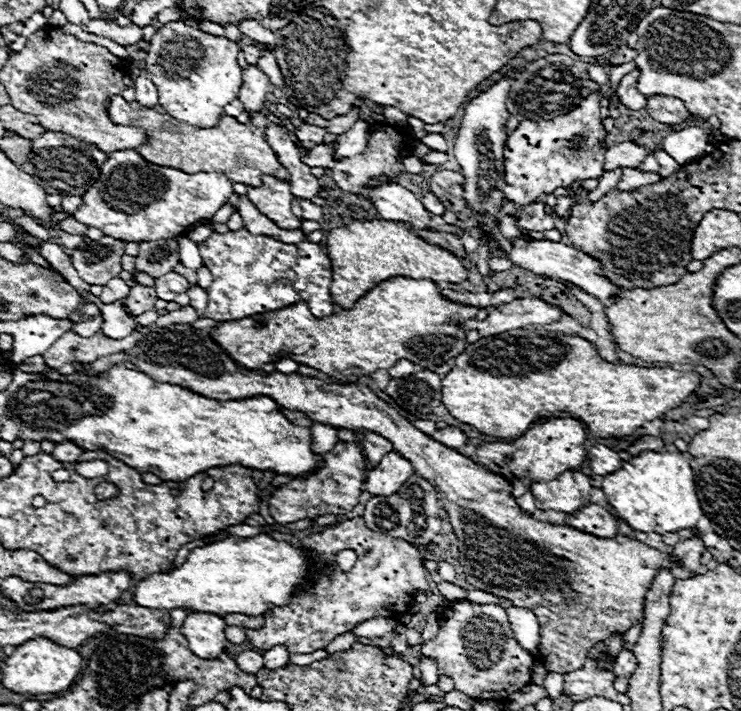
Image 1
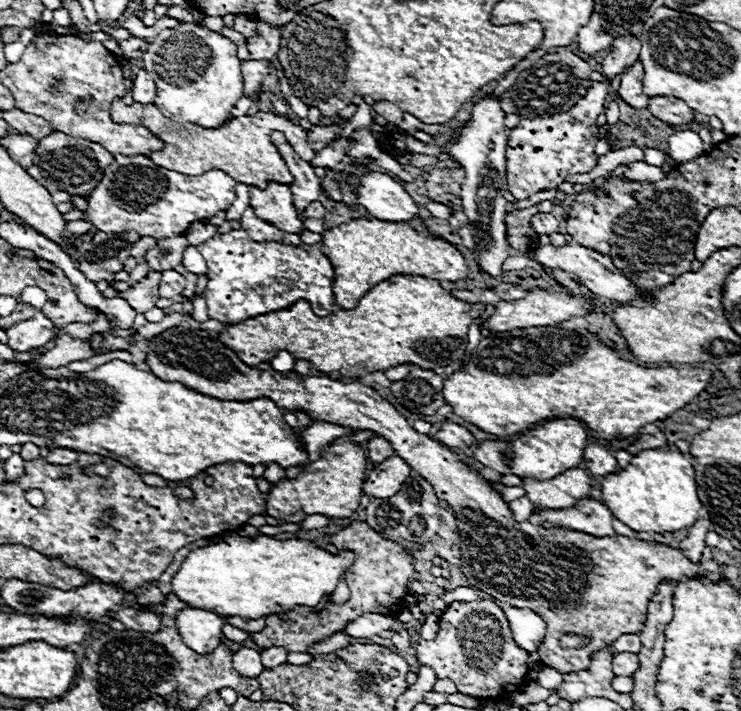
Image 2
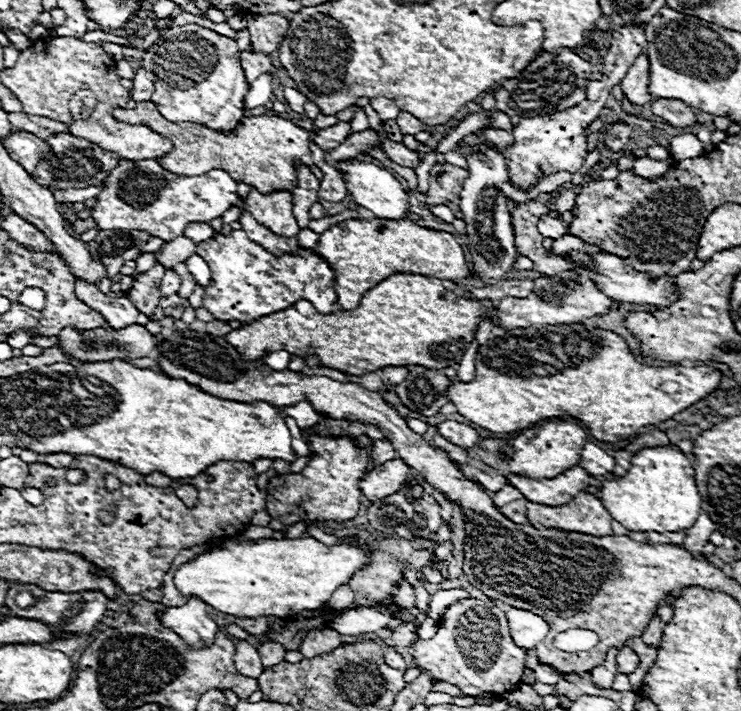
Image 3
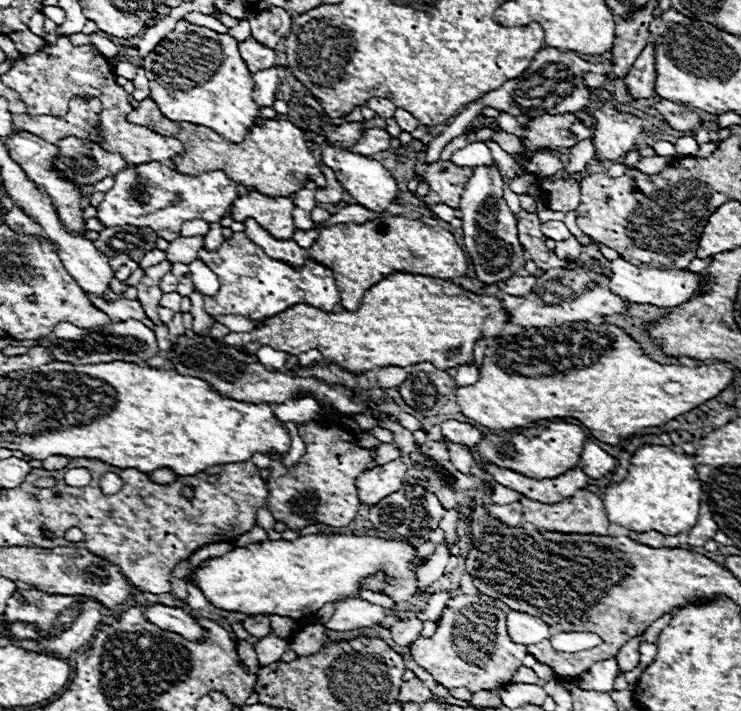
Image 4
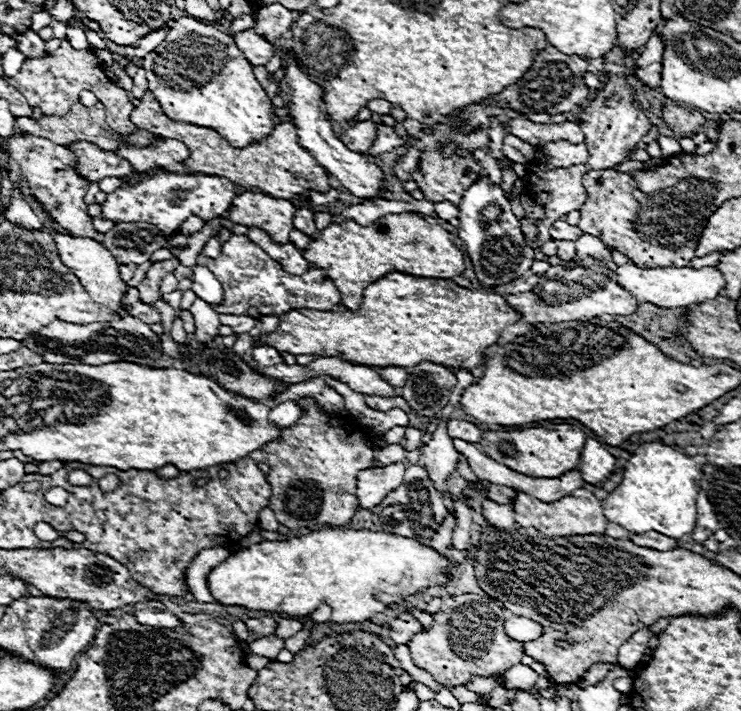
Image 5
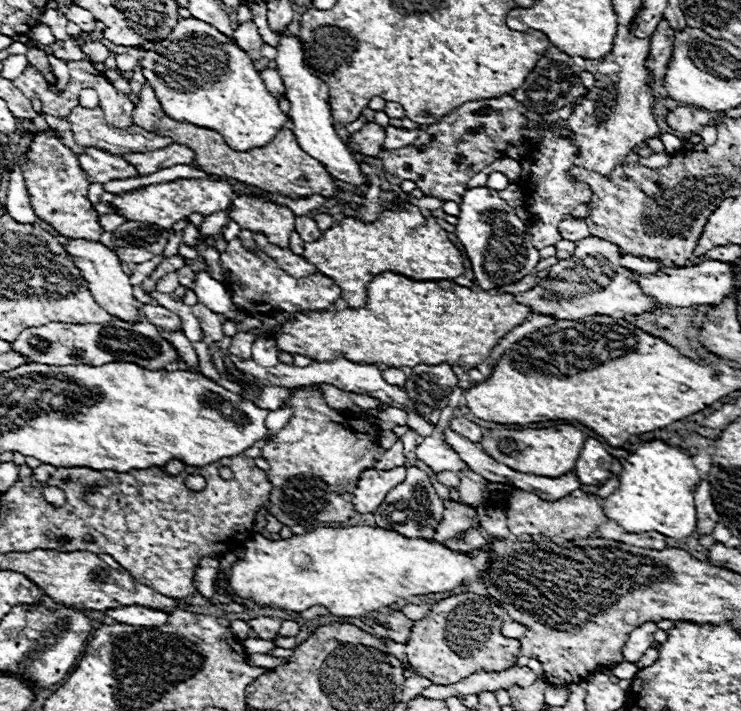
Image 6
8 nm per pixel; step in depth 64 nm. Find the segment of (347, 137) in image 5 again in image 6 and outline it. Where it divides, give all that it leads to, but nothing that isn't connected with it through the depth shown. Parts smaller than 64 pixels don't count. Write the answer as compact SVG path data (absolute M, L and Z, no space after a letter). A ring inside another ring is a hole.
M502 96L500 100L480 100L476 104L462 104L444 116L442 122L430 124L426 132L422 132L420 140L410 144L408 148L384 150L384 128L378 124L364 124L364 128L350 136L348 144L356 152L382 160L384 176L390 184L400 186L404 180L416 182L416 186L426 194L440 200L460 202L464 196L468 180L484 170L494 158L504 158L504 150L512 144L526 142L524 130L542 124L542 114L526 110L524 104L516 102L512 96ZM484 154L486 158L478 158Z

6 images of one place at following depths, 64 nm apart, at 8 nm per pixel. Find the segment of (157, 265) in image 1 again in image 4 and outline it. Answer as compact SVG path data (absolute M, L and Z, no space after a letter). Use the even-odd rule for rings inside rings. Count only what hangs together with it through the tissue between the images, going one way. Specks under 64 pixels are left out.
M190 236L190 238L176 238L174 242L170 242L170 248L166 250L168 254L168 262L176 264L190 264L198 258L198 250L204 246L204 236Z

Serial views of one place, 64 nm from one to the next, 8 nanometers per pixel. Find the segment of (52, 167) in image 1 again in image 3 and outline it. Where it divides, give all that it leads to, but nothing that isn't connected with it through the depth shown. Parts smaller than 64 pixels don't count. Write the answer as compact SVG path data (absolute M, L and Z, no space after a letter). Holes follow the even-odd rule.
M60 134L60 136L52 136L52 140L48 140L48 144L52 144L52 152L48 152L48 156L42 160L40 164L40 174L38 178L42 178L42 186L46 188L58 188L58 190L66 190L66 188L86 188L86 186L96 186L100 184L110 172L112 168L116 168L116 164L120 162L120 156L116 156L114 152L106 152L104 148L96 146L90 140L72 136L72 134Z

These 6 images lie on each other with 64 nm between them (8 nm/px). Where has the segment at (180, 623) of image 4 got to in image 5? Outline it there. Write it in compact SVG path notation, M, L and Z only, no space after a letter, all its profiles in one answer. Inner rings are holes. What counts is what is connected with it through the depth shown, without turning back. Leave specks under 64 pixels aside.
M156 608L134 610L134 616L144 626L154 626L154 628L176 628L176 626L180 626L178 618L166 610L156 610Z

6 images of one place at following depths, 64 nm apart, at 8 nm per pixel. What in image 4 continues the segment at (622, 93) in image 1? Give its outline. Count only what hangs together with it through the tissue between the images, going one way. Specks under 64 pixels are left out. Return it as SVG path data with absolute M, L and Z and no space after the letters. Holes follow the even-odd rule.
M648 44L644 52L636 58L632 70L624 78L630 94L634 98L650 98L654 96L656 86L656 60L654 60L654 46Z

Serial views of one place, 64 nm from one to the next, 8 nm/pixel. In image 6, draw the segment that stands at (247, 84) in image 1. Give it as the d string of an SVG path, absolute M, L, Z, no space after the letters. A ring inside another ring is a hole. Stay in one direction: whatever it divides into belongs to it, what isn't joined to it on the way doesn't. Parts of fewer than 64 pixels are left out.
M252 20L244 22L244 24L238 24L236 30L234 30L234 36L236 36L236 44L240 48L244 48L244 52L248 52L248 56L256 62L262 58L260 54L260 46L262 46L262 38L258 34L258 28Z

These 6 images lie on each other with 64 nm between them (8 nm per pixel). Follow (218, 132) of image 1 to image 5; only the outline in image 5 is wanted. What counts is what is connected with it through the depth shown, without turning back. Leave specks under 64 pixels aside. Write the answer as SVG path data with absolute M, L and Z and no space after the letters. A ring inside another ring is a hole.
M150 90L144 92L140 104L132 110L130 120L138 128L144 128L156 136L174 138L174 140L184 142L188 146L188 150L192 152L192 156L184 162L184 168L194 172L194 174L196 172L208 172L208 174L216 174L216 176L228 176L228 180L232 180L234 184L254 186L254 188L260 188L264 194L270 194L272 198L286 198L286 200L298 198L308 190L316 190L316 192L328 192L330 190L328 172L316 162L314 156L310 156L300 146L298 134L296 134L296 128L292 122L276 124L274 132L266 140L238 150L238 148L232 148L228 142L224 142L224 138L220 138L210 128L170 120L162 112L158 100L154 98L154 94Z

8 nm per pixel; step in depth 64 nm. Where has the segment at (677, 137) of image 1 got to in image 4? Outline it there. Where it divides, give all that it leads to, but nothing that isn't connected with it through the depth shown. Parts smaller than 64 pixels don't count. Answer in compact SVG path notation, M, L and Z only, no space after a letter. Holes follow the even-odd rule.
M682 136L682 138L678 138L676 142L674 142L674 146L676 146L676 156L680 158L680 156L696 156L696 152L698 152L698 144L696 144L696 140L692 138L692 136Z

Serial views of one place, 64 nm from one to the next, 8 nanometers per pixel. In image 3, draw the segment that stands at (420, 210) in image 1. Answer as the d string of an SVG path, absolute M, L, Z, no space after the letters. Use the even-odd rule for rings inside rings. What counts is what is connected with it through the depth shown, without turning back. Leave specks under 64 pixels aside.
M340 160L336 162L336 168L340 170L346 190L354 196L354 202L368 208L370 212L374 212L378 218L404 218L406 210L408 210L408 202L406 202L406 192L402 190L400 182L392 176L392 172L388 172L386 168L374 164L374 162L358 162L358 160Z

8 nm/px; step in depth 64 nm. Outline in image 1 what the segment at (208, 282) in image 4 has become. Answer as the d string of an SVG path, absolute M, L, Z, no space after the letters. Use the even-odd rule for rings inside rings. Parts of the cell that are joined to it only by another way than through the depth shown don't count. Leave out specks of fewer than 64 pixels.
M180 236L178 240L180 240L180 262L192 270L198 270L200 266L204 266L198 246L194 242L190 242L186 236Z

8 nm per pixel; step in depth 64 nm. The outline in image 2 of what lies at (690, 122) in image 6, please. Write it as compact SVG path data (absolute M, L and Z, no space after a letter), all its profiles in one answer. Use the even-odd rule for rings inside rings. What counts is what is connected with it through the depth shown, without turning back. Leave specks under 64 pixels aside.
M654 96L648 102L648 110L652 116L656 116L658 120L662 120L670 126L682 126L682 124L690 124L694 120L694 110L678 98Z

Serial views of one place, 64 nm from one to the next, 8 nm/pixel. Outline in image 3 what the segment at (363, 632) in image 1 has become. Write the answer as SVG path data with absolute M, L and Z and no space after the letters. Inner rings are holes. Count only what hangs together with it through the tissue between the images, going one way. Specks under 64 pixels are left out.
M358 606L338 612L332 622L332 630L336 630L338 634L358 636L362 632L378 632L380 628L388 628L388 620L390 614L384 608Z

